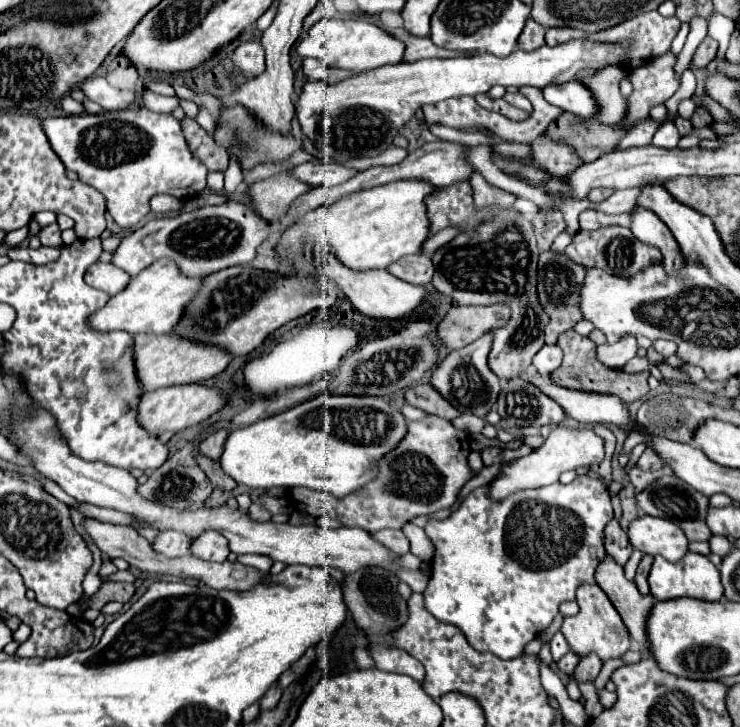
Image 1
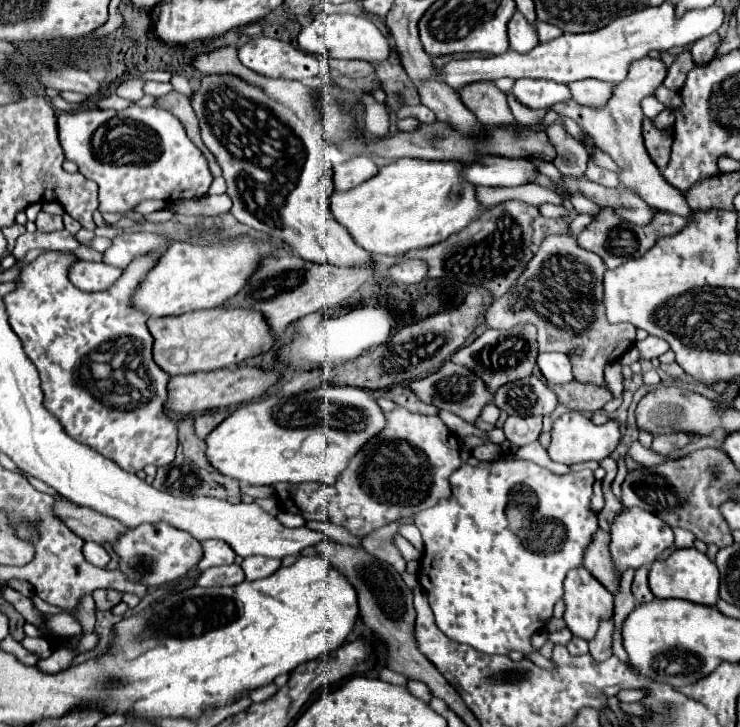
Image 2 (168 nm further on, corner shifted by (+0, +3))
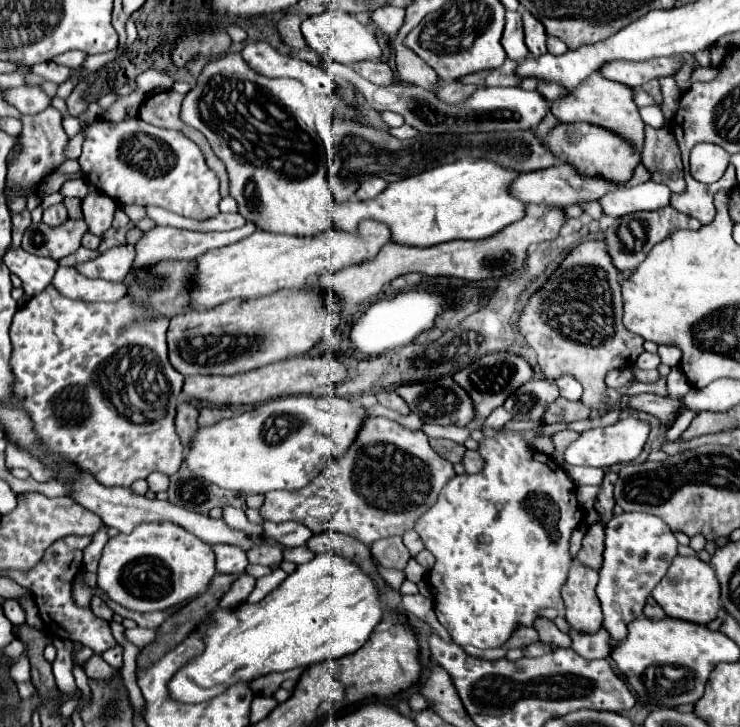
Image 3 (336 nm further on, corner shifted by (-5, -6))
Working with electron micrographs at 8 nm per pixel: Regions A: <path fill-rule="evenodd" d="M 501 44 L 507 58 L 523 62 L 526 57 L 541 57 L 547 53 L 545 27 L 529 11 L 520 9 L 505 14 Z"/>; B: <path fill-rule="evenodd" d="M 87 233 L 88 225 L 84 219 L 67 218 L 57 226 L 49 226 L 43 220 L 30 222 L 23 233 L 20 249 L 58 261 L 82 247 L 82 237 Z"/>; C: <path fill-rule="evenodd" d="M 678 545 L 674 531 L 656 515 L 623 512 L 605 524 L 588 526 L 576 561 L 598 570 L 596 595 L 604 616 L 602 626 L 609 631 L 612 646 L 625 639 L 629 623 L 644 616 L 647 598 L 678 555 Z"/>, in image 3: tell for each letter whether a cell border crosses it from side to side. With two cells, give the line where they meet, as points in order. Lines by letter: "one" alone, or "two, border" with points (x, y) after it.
A: two, border (521, 9), (523, 39), (530, 55)
B: one
C: two, border (604, 524), (602, 559), (598, 569)

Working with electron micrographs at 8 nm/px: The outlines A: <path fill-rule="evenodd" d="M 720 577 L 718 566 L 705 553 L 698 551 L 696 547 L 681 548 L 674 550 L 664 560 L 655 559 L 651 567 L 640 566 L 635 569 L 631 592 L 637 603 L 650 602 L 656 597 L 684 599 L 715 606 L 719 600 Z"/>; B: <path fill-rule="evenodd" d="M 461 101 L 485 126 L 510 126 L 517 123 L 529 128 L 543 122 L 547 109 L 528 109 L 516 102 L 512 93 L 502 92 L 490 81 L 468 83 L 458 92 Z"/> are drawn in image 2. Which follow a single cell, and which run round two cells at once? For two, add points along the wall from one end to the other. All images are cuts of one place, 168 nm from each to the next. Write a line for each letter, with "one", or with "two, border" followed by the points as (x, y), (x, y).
A: two, border (649, 567), (647, 580), (649, 589), (654, 597)
B: two, border (507, 95), (506, 101), (516, 122)

